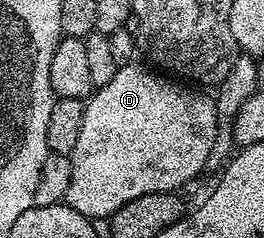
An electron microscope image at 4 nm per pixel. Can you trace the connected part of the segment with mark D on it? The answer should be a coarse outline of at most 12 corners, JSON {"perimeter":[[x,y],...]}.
{"perimeter":[[138,63],[85,101],[64,204],[108,219],[209,165],[217,102]]}

